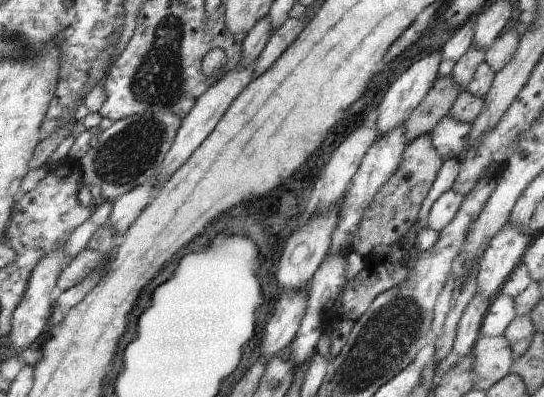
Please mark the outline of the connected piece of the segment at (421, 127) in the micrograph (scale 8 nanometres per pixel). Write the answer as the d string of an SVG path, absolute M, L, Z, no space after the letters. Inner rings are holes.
M437 77L433 87L427 92L423 101L411 112L411 117L405 121L405 143L411 143L419 135L428 134L447 116L461 89L457 87L455 79Z

